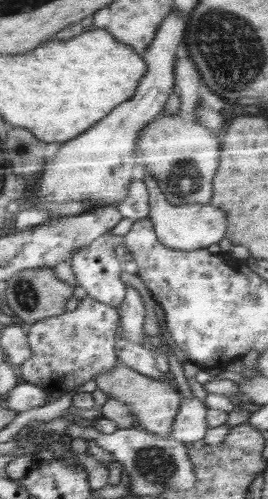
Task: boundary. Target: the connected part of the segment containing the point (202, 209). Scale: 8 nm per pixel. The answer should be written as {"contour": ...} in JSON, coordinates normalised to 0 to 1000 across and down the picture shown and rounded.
{"contour":[[[567,351],[534,357],[549,383],[556,385],[556,439],[571,443],[571,455],[604,489],[627,497],[683,503],[769,497],[784,489],[806,489],[836,473],[843,437],[821,417],[776,413],[776,409],[687,409],[649,413],[616,399],[616,387],[601,383],[597,371]]]}

